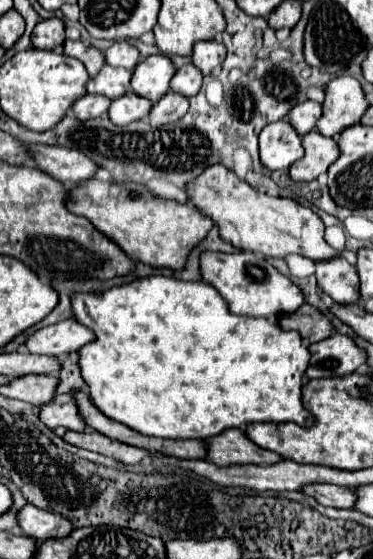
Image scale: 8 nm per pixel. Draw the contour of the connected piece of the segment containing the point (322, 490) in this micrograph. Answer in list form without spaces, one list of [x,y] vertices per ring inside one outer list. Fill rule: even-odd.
[[[309,484],[303,488],[303,494],[313,496],[319,504],[333,508],[353,508],[357,500],[357,494],[351,488],[333,484]]]

